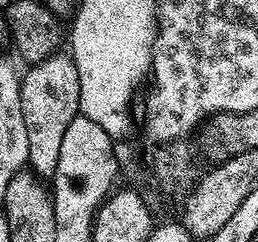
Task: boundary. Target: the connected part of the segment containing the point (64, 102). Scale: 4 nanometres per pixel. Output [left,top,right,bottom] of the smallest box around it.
[20,53,80,177]

